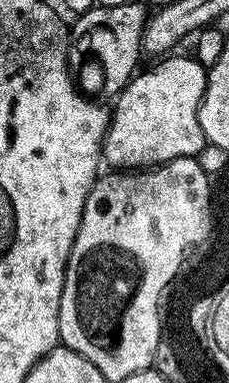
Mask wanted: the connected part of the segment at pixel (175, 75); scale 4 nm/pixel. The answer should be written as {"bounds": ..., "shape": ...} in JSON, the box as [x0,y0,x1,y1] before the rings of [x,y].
{"bounds":[102,56,208,172],"shape":[[[167,56],[147,71],[136,73],[114,99],[115,110],[110,111],[107,134],[103,137],[102,161],[119,172],[142,172],[148,168],[172,162],[178,158],[202,155],[205,139],[199,123],[199,105],[207,87],[208,67],[202,66],[194,56],[175,58]]]}

